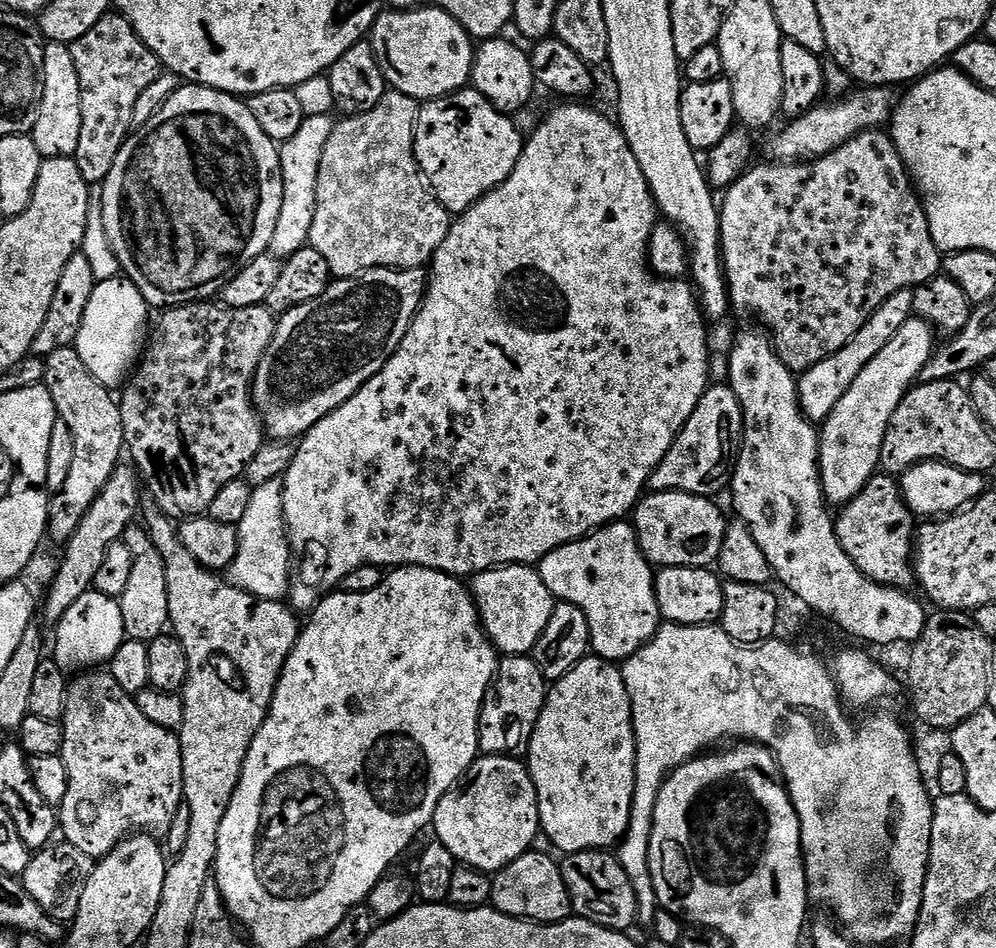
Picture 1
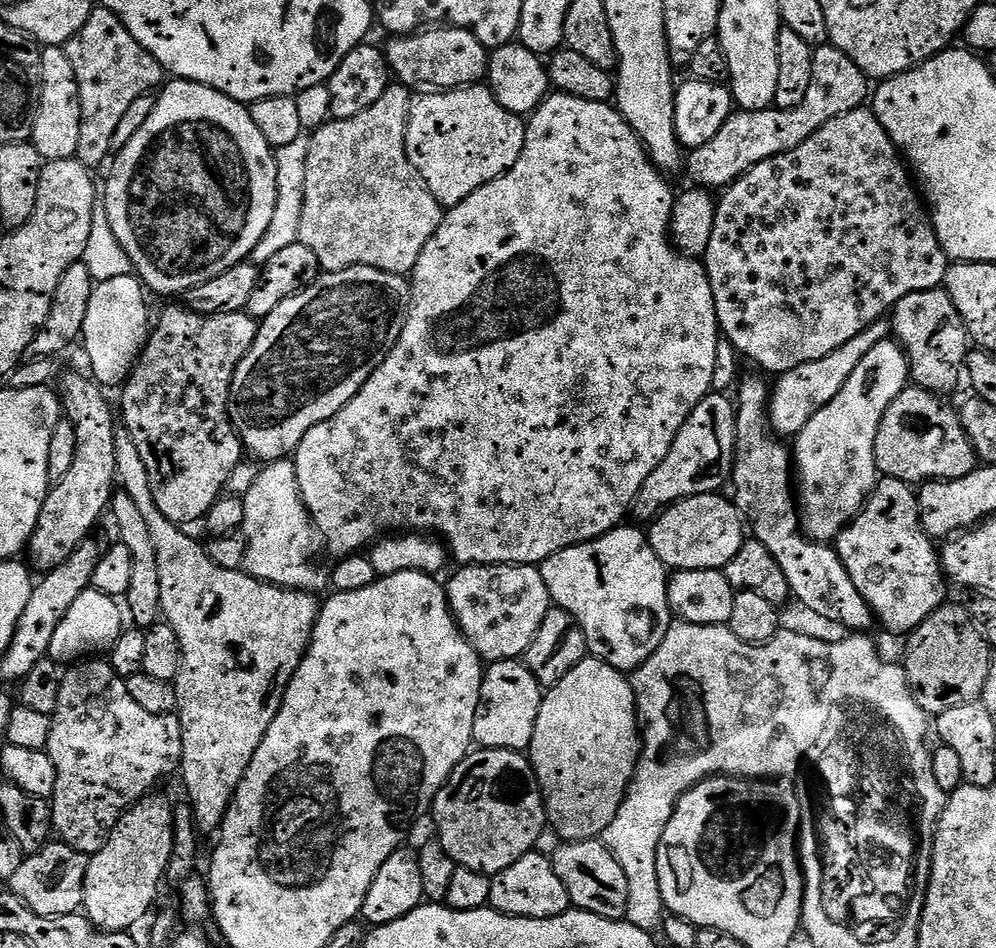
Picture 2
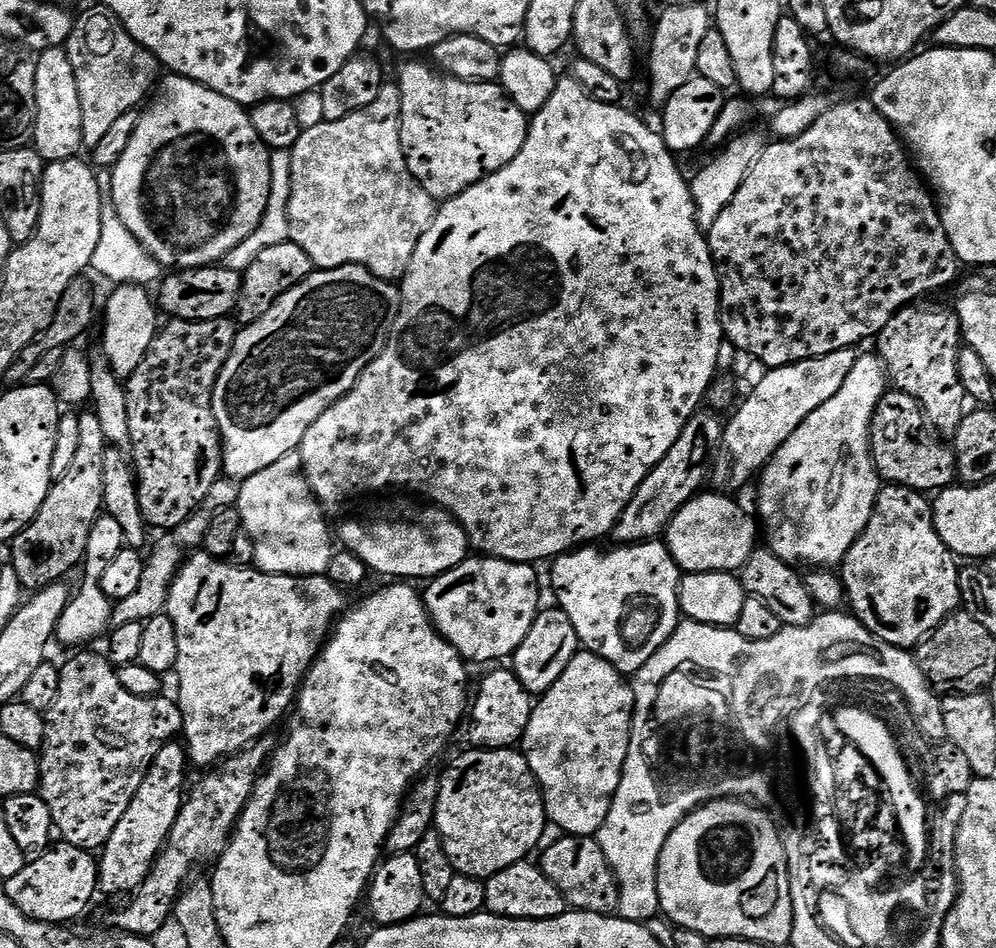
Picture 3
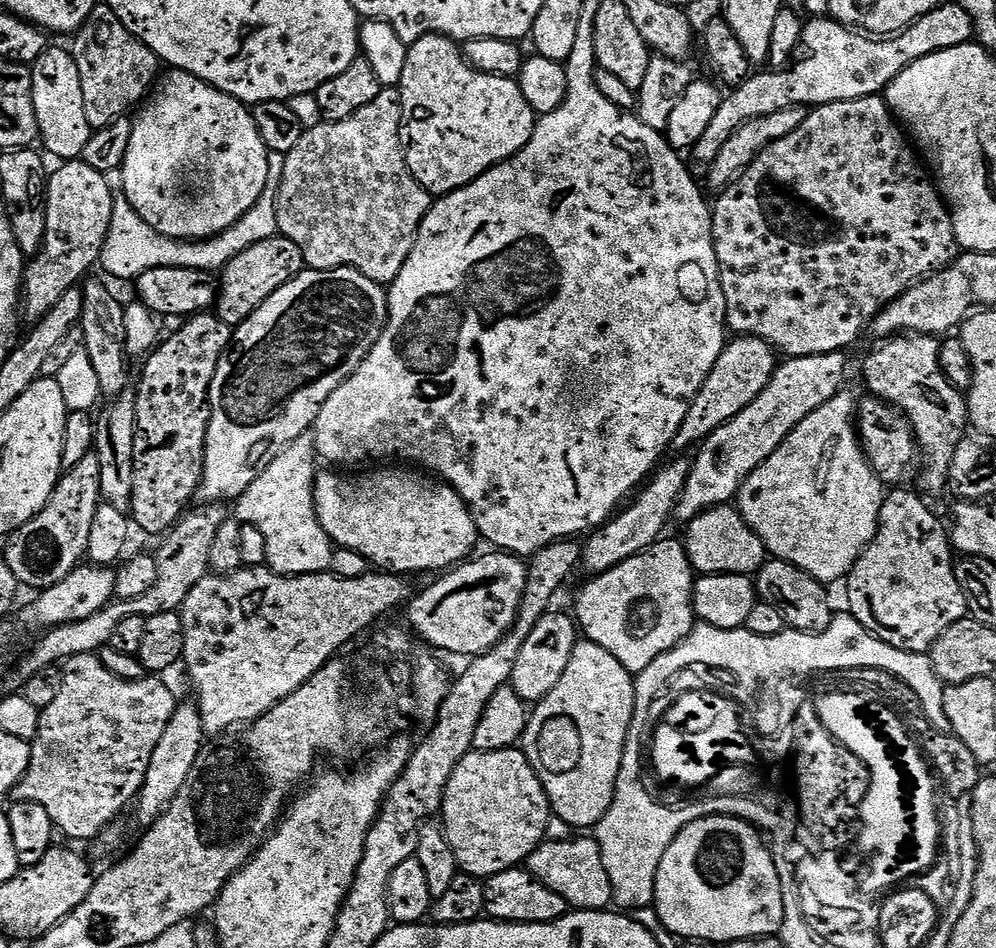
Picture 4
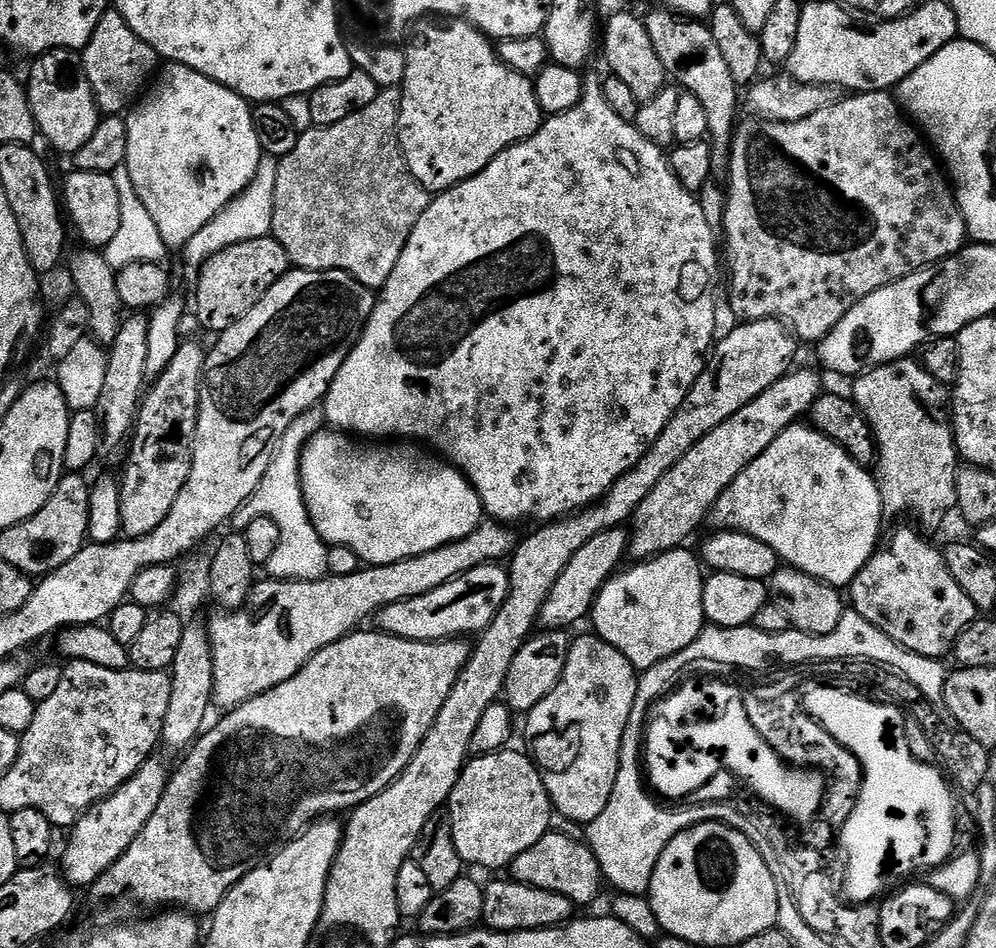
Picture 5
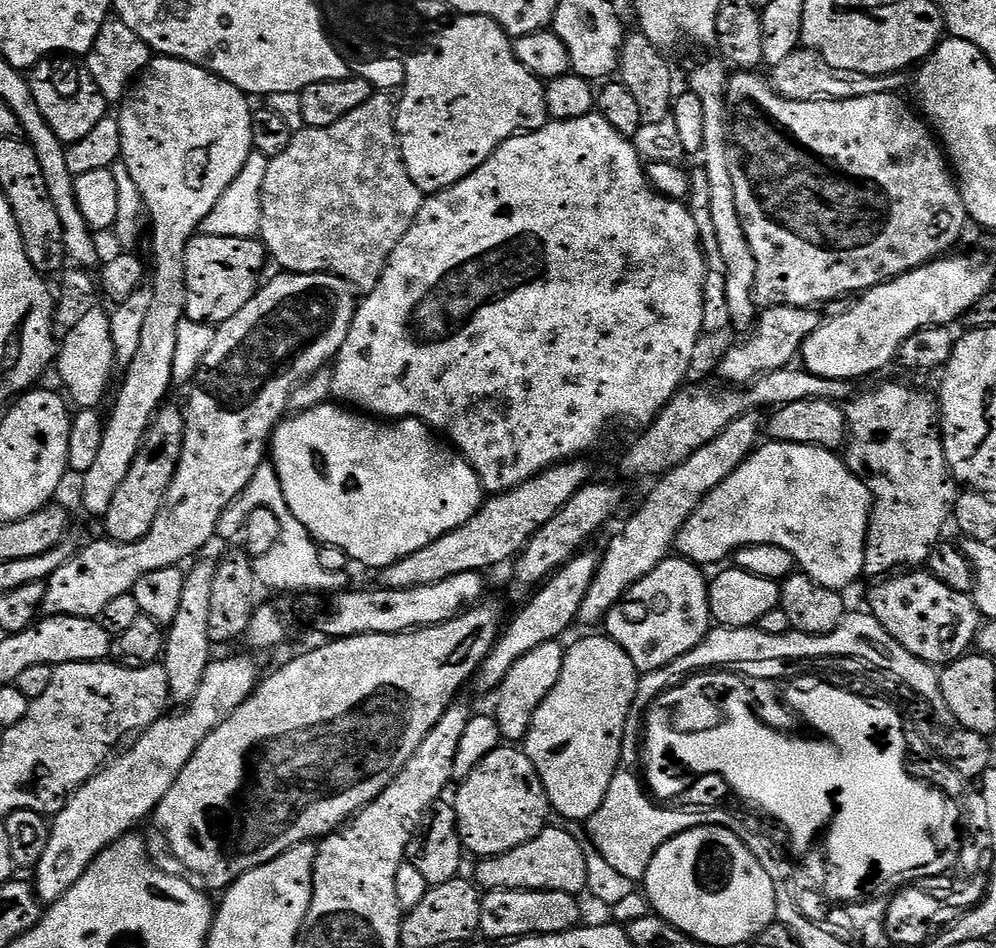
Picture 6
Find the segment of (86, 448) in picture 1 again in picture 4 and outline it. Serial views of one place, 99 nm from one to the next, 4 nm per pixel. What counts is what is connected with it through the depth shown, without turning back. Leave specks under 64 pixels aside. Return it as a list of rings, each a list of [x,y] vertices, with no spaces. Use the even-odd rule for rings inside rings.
[[[95,451],[86,454],[78,466],[67,469],[61,475],[56,489],[50,494],[46,506],[30,518],[18,530],[14,530],[3,541],[2,551],[6,554],[6,566],[14,570],[14,578],[21,585],[43,590],[62,582],[66,574],[81,567],[90,546],[90,529],[94,514],[101,506],[98,458]]]

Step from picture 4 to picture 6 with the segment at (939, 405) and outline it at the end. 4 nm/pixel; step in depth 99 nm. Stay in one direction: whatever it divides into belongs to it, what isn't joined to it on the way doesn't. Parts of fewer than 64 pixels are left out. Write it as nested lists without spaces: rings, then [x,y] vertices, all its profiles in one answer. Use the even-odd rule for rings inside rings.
[[[880,384],[861,396],[853,395],[847,401],[844,413],[848,419],[848,469],[866,481],[872,495],[872,517],[868,519],[868,545],[862,565],[863,575],[884,578],[909,566],[927,565],[930,554],[941,543],[943,536],[940,535],[944,527],[953,519],[958,495],[958,485],[952,477],[944,453],[937,397],[920,388],[911,388],[908,384]]]

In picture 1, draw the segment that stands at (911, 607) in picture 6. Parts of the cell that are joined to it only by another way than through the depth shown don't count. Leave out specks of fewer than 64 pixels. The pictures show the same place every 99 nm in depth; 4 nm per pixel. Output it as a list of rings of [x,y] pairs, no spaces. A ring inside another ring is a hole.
[[[887,474],[873,476],[839,512],[834,520],[836,533],[838,542],[842,542],[842,550],[850,554],[850,562],[874,582],[890,588],[911,589],[914,584],[914,537],[918,524],[914,513],[906,506],[897,481]]]

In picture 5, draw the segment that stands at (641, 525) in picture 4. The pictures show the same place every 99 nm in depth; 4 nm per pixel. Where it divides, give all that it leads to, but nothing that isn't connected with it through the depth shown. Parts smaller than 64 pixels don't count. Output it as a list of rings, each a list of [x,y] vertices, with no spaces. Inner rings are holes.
[[[623,527],[602,530],[602,534],[590,538],[590,542],[570,558],[566,570],[558,574],[558,582],[554,582],[554,590],[550,590],[550,598],[546,598],[542,606],[539,627],[544,630],[572,630],[579,620],[587,621],[597,594],[604,588],[604,583],[616,575],[629,552],[630,536]]]

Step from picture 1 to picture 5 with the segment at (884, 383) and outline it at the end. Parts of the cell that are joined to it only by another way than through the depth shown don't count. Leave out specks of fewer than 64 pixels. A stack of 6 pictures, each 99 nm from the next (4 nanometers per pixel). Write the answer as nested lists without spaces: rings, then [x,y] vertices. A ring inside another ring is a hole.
[[[804,422],[791,424],[785,432],[778,434],[778,438],[774,438],[774,442],[770,442],[770,446],[766,446],[766,450],[762,450],[762,454],[758,454],[758,458],[754,458],[754,462],[750,462],[750,466],[746,466],[746,470],[742,470],[742,474],[738,474],[738,478],[734,478],[730,495],[724,495],[720,502],[712,507],[710,517],[713,529],[750,534],[750,538],[758,538],[758,542],[766,542],[766,546],[770,546],[770,550],[777,552],[785,565],[802,570],[841,590],[847,589],[851,585],[854,577],[862,570],[862,566],[866,566],[866,562],[876,553],[876,549],[881,543],[880,527],[884,523],[886,523],[884,503],[876,485],[875,475],[858,462],[854,462],[854,458],[850,458],[850,454],[846,454],[846,450],[842,450],[842,446],[838,446],[838,442],[826,438],[826,434],[822,434],[818,429]]]

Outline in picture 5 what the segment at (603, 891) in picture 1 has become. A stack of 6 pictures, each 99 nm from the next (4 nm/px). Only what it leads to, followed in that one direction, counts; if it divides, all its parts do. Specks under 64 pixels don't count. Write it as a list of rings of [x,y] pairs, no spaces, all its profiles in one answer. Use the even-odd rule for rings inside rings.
[[[549,830],[530,850],[518,854],[510,865],[511,879],[526,886],[538,886],[538,890],[554,890],[554,894],[562,894],[562,898],[570,898],[573,906],[592,904],[600,892],[602,877],[598,858],[594,858],[592,849],[584,840],[566,838],[566,834],[558,834]]]

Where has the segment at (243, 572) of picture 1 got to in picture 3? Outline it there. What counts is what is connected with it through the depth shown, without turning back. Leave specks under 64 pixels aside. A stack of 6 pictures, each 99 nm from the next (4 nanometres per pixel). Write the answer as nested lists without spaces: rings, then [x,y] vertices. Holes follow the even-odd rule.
[[[299,455],[287,456],[285,460],[274,462],[274,466],[266,466],[266,470],[258,470],[250,478],[240,484],[237,508],[240,514],[241,527],[248,533],[254,546],[255,567],[261,572],[269,572],[271,576],[323,576],[330,566],[330,558],[334,551],[334,532],[328,529],[325,509],[319,500],[312,495],[312,487],[304,477],[304,463]]]

